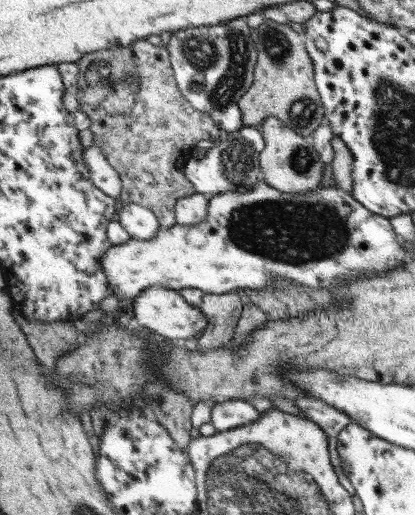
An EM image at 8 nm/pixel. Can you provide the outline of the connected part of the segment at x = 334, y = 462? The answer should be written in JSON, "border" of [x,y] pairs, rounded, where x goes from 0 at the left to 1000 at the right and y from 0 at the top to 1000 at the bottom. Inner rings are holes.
{"border":[[[711,771],[704,783],[720,794],[733,814],[757,819],[783,841],[788,847],[788,870],[795,880],[795,901],[810,918],[810,928],[843,963],[853,961],[853,948],[843,942],[843,934],[834,930],[834,922],[819,907],[819,891],[814,891],[814,882],[805,870],[810,843],[829,827],[839,825],[846,814],[834,802],[776,783],[776,779],[761,779],[761,775],[718,775],[713,779]]]}

